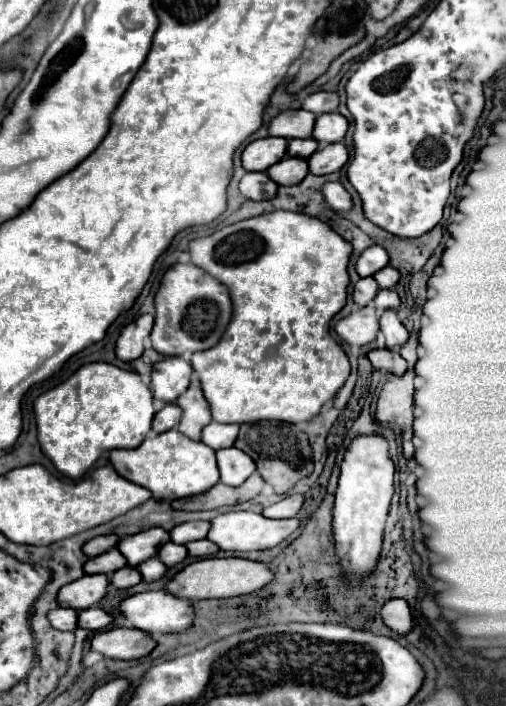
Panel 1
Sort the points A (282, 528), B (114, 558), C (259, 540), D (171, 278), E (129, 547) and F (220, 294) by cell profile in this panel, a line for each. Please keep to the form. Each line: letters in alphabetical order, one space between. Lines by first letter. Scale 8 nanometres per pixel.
A C
B
D F
E

